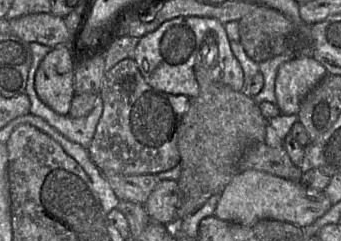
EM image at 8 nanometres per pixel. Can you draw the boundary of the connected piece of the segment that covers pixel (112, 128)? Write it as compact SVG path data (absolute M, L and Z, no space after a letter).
M130 58L105 72L101 97L103 113L87 150L102 173L158 174L180 165L178 128L189 106L189 97L154 89L145 81L135 60Z

